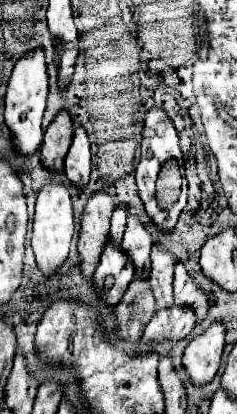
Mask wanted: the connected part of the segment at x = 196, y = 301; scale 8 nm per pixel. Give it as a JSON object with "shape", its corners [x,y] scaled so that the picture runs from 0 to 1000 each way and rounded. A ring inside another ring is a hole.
{"shape":[[[768,633],[743,638],[734,652],[734,734],[768,744],[810,744],[827,754],[827,778],[852,778],[878,758],[869,705],[819,686]]]}

